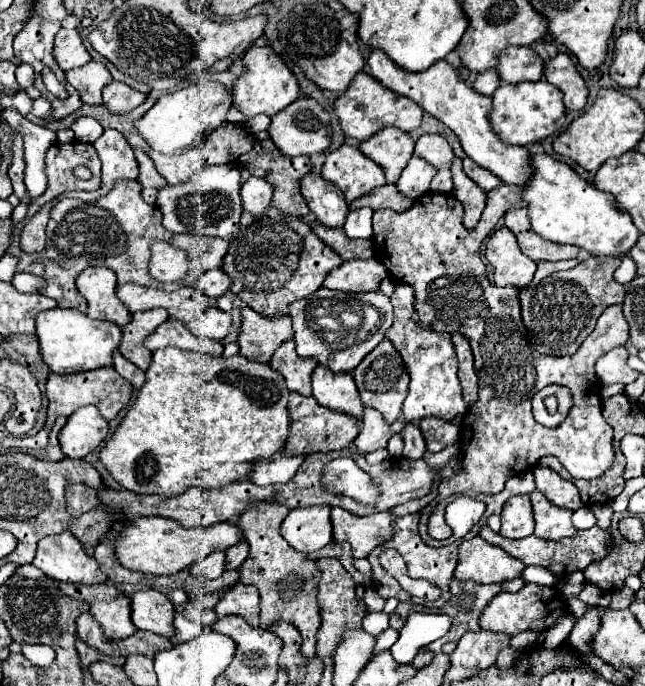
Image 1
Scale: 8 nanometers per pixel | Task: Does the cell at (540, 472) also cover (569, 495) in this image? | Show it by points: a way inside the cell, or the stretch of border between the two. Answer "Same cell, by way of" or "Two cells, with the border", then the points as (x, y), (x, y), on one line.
Same cell, by way of (554, 488)

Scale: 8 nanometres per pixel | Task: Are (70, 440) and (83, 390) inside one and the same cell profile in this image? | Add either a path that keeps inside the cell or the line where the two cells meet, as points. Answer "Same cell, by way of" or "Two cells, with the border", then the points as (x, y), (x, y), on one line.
Two cells, with the border (66, 417), (72, 416), (77, 410), (79, 410), (79, 408), (88, 405), (93, 405), (97, 407), (99, 414), (101, 414), (101, 416), (108, 421)

